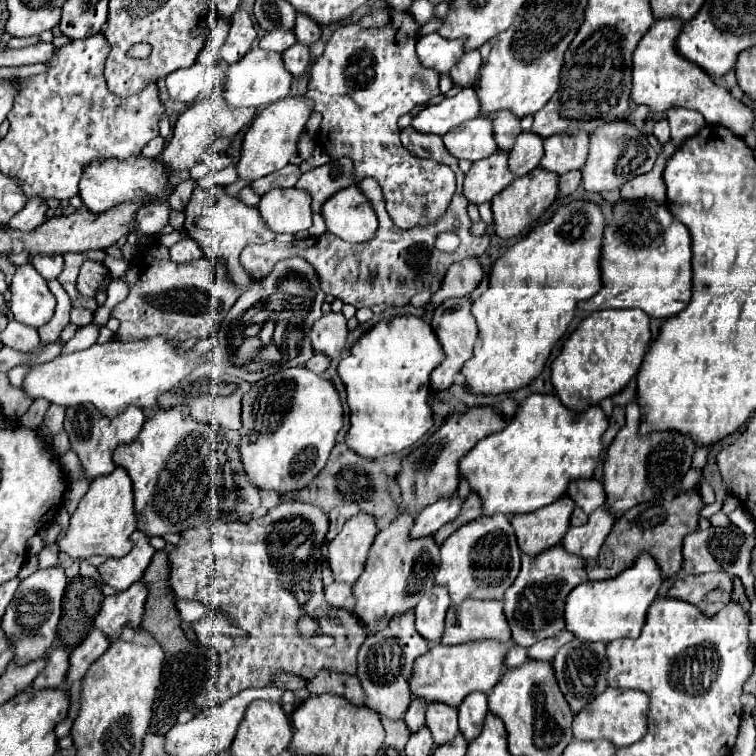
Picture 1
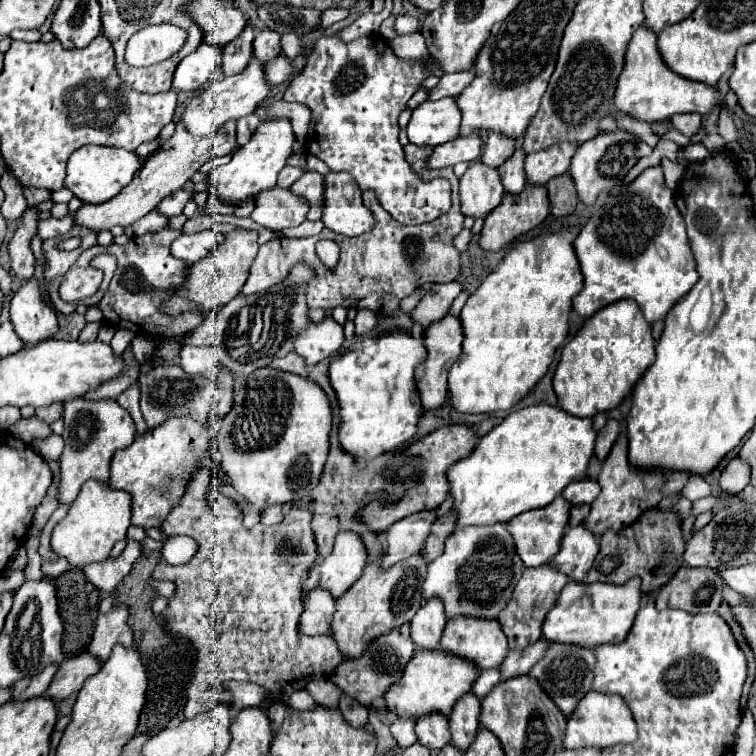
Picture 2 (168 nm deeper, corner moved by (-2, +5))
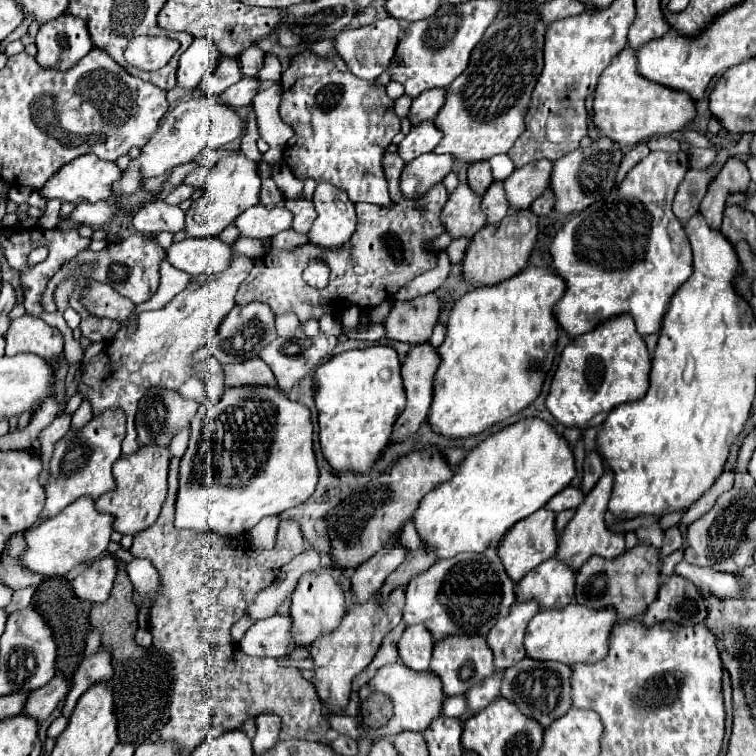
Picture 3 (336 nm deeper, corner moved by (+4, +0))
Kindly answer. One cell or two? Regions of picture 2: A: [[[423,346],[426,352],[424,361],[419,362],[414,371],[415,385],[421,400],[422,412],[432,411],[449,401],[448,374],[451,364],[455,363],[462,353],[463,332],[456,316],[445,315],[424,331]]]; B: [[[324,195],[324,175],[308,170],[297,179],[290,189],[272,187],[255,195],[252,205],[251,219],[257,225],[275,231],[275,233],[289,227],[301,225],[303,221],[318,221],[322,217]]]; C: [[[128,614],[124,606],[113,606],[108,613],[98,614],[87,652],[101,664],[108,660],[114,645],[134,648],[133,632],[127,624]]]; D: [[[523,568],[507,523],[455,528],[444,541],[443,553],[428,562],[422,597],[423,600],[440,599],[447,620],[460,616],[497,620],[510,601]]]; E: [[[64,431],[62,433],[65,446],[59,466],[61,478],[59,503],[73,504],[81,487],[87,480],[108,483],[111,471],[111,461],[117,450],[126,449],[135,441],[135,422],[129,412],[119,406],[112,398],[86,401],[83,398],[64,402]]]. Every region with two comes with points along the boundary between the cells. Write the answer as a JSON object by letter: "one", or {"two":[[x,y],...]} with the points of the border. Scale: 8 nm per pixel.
{"A":"one","B":{"two":[[289,190],[307,204],[307,219]]},"C":"one","D":"one","E":"one"}

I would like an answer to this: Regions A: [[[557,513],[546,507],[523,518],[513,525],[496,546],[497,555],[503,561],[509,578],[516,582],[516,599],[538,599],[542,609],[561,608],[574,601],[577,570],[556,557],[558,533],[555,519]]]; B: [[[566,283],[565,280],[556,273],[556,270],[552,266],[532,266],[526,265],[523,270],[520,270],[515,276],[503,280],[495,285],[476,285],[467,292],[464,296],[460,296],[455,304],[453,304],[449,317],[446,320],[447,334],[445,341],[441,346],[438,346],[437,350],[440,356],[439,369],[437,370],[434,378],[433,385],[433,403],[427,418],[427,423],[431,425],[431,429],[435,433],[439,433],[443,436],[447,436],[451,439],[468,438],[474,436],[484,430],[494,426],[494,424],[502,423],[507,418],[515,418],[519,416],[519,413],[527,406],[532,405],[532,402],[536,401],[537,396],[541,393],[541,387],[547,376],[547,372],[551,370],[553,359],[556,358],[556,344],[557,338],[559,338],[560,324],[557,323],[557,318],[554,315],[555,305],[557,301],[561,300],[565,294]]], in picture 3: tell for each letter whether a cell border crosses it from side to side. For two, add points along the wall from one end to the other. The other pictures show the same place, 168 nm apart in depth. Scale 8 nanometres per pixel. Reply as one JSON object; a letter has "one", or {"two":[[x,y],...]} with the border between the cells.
{"A":{"two":[[555,557],[550,557],[535,566],[516,583]]},"B":"one"}

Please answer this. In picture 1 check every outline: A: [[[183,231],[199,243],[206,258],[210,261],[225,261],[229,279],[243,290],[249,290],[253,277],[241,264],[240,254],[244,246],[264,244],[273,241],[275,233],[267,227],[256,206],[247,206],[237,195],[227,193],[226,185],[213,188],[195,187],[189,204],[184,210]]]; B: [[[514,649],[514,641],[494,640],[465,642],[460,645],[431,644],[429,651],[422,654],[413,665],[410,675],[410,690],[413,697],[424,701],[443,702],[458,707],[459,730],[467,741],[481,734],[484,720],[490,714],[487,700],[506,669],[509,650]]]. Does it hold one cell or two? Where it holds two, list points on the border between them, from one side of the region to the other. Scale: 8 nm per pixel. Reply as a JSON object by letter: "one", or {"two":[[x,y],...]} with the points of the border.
{"A":"one","B":{"two":[[487,695],[484,691],[472,691],[458,707]]}}

